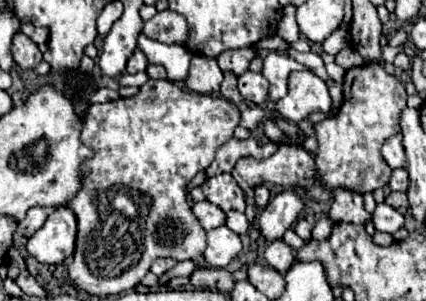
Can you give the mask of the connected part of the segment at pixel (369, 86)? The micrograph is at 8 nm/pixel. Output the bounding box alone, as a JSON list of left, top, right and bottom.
[232,64,408,202]

